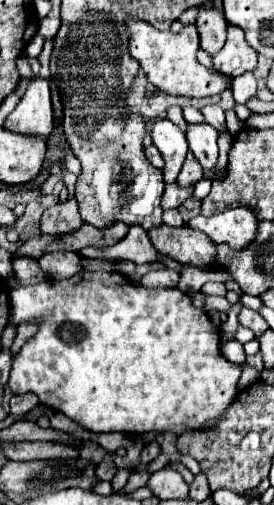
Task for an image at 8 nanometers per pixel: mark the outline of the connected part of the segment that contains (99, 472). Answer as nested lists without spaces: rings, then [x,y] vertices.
[[[106,453],[104,463],[100,463],[100,465],[96,467],[96,477],[98,477],[98,479],[104,479],[104,481],[112,481],[114,473],[116,473],[116,467],[114,467],[114,463],[112,463],[112,459],[110,459],[110,453]]]

